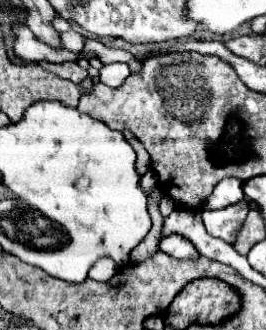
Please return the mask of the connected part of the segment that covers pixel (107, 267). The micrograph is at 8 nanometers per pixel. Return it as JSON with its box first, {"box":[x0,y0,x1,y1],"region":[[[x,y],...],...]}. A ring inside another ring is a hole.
{"box":[89,258,119,282],"region":[[[103,258],[103,260],[95,262],[95,266],[89,270],[89,278],[97,280],[97,282],[107,282],[107,280],[113,278],[113,274],[117,272],[117,268],[119,268],[119,266],[117,266],[113,260]]]}

